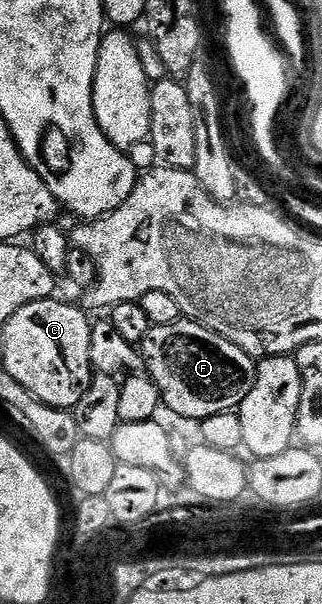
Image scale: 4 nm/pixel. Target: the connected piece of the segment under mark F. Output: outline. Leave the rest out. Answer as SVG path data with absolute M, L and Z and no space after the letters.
M190 319L172 325L152 325L142 343L146 372L159 389L164 406L179 417L201 423L209 415L230 413L253 391L256 362L229 339Z

